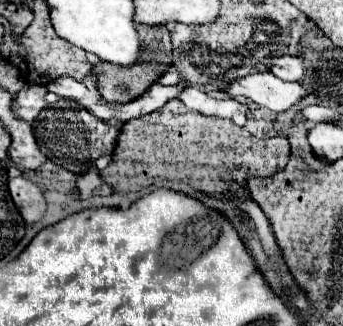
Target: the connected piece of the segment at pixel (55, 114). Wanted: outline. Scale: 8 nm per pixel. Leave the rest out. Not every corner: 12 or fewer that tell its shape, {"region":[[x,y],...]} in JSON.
{"region":[[77,103],[33,121],[41,153],[85,173],[119,131]]}

